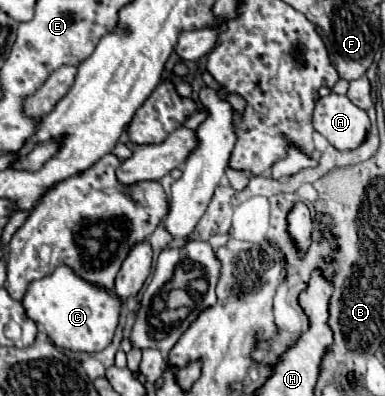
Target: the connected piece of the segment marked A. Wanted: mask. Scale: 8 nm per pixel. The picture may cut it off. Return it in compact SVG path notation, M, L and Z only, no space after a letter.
M329 93L315 101L313 127L339 151L357 149L365 141L367 125L367 113L345 95Z

